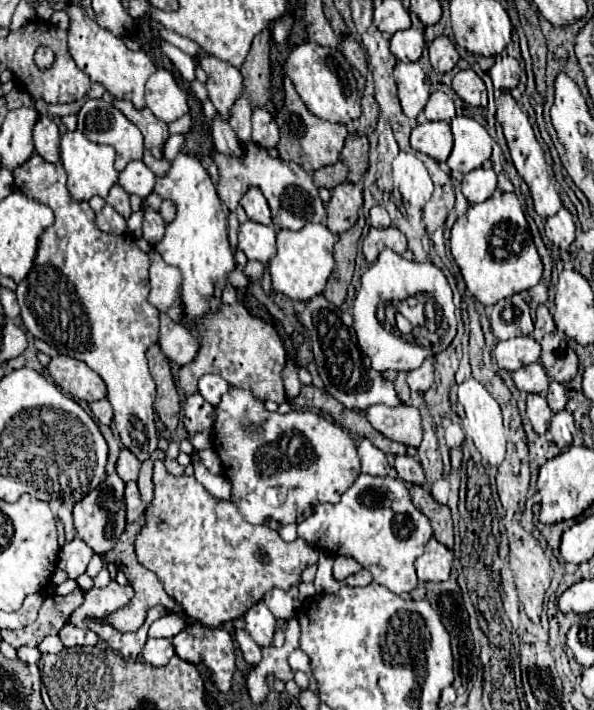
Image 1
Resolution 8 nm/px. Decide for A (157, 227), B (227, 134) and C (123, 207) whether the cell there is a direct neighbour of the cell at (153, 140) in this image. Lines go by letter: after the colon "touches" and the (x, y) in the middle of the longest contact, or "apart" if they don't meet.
A: apart
B: apart
C: apart

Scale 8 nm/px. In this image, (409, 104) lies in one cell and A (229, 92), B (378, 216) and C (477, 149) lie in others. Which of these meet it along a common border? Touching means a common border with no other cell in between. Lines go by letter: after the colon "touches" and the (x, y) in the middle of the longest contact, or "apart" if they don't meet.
A: apart
B: apart
C: apart

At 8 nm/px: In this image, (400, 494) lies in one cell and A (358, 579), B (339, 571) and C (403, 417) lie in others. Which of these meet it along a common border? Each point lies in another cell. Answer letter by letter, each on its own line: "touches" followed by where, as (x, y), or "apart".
A: touches (369, 573)
B: touches (351, 557)
C: apart

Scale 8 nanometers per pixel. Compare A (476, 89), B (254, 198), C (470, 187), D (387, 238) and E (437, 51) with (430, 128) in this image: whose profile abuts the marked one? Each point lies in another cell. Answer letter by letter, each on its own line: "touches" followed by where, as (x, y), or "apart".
A: apart
B: apart
C: apart
D: apart
E: apart

